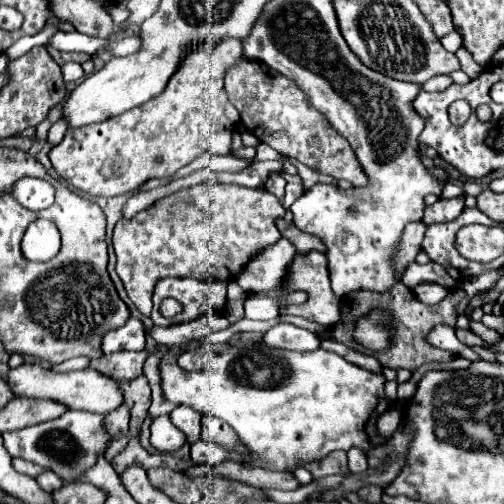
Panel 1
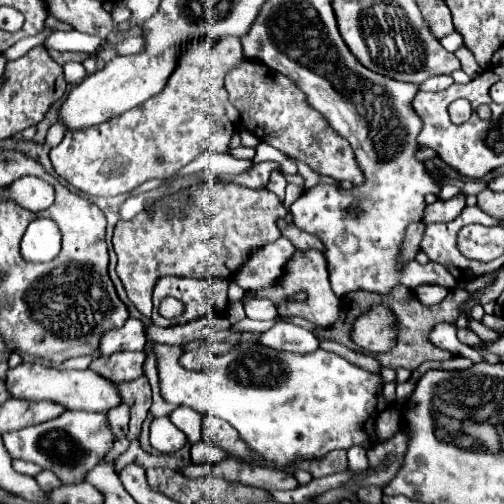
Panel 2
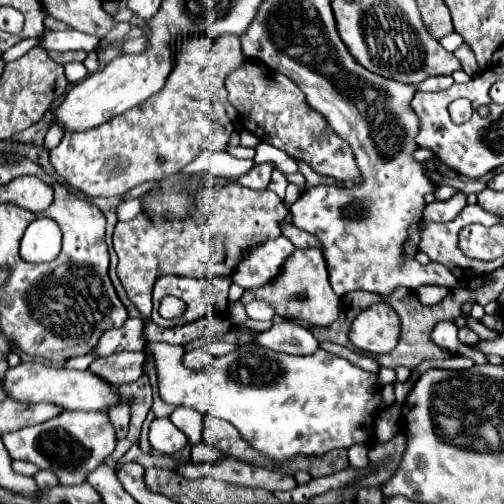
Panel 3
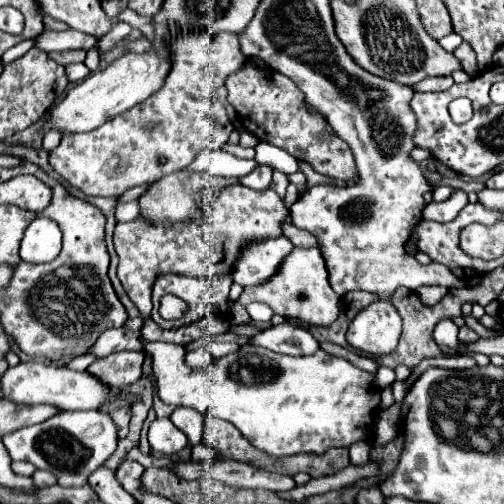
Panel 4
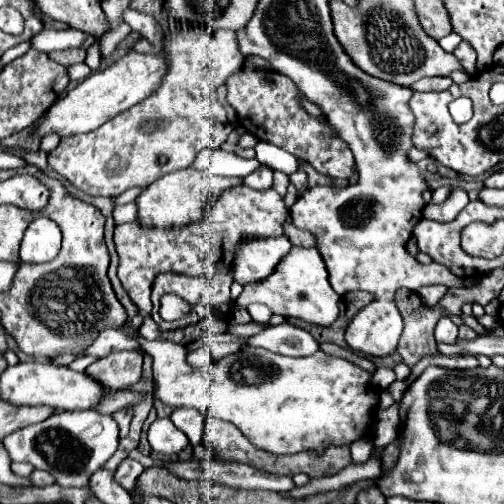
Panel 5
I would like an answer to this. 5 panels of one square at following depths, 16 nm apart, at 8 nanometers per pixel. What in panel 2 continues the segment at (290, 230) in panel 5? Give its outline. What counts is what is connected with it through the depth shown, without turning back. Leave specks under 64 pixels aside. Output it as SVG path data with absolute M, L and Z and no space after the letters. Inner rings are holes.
M278 220L278 228L280 228L280 232L282 232L282 236L286 236L298 250L302 250L302 252L306 252L306 250L324 250L324 246L322 246L322 242L316 238L316 236L312 236L312 234L306 234L306 232L300 232L294 224L288 224L288 222L284 222L284 220Z

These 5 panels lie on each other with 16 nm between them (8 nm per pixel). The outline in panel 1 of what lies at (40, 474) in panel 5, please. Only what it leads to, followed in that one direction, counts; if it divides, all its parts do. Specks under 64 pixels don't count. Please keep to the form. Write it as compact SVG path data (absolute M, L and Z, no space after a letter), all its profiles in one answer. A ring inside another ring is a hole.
M44 472L42 476L36 478L36 482L40 484L40 488L44 488L44 492L54 492L56 488L64 486L64 482L54 472Z

